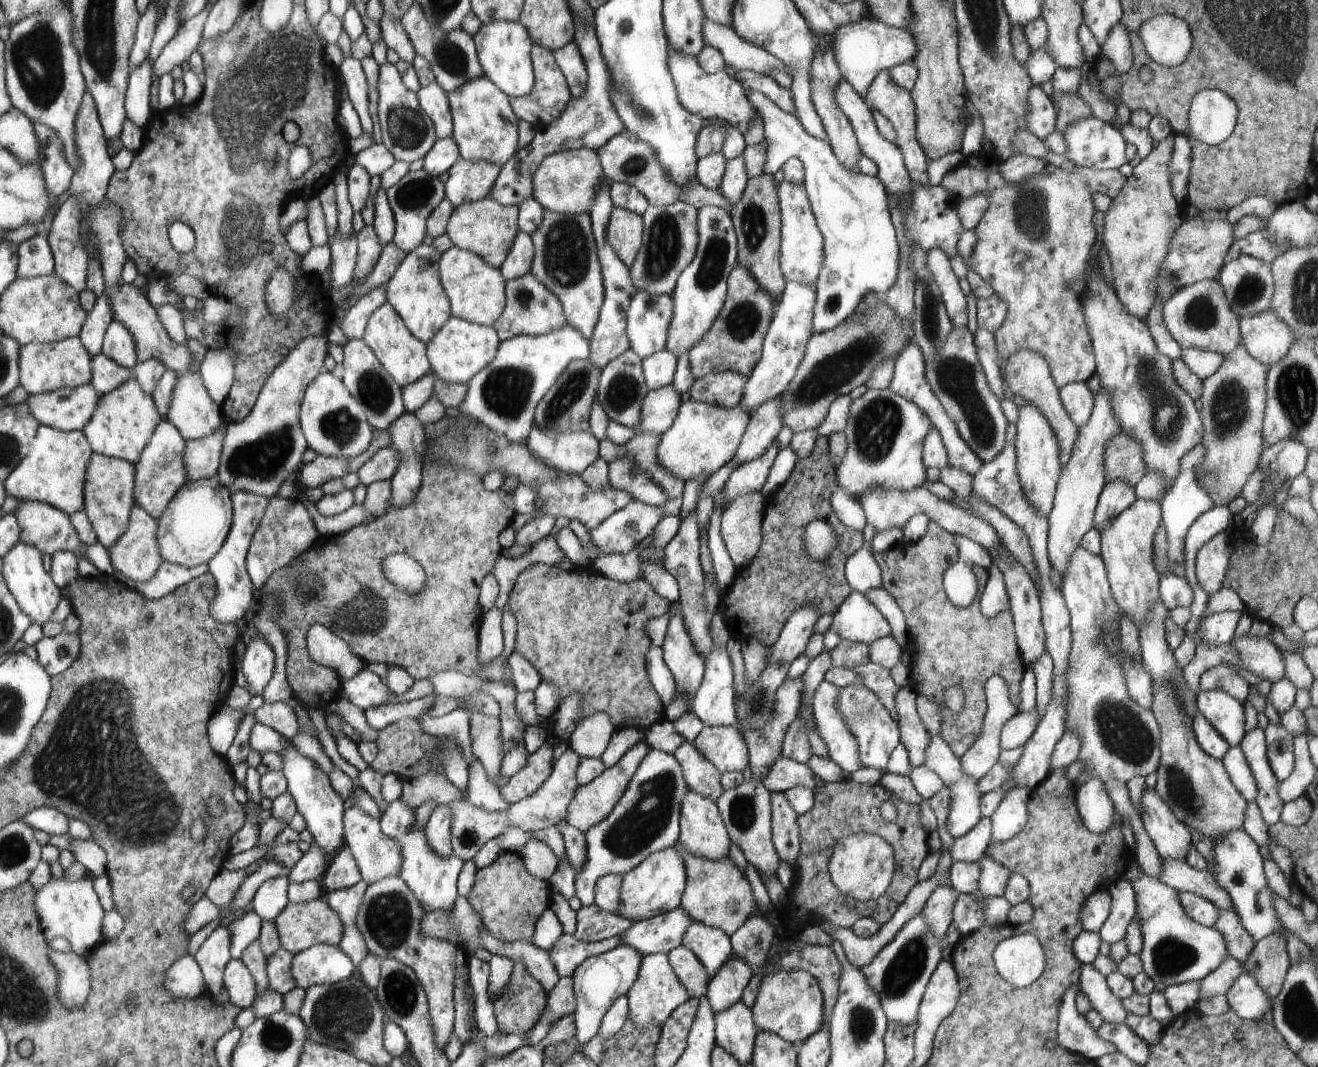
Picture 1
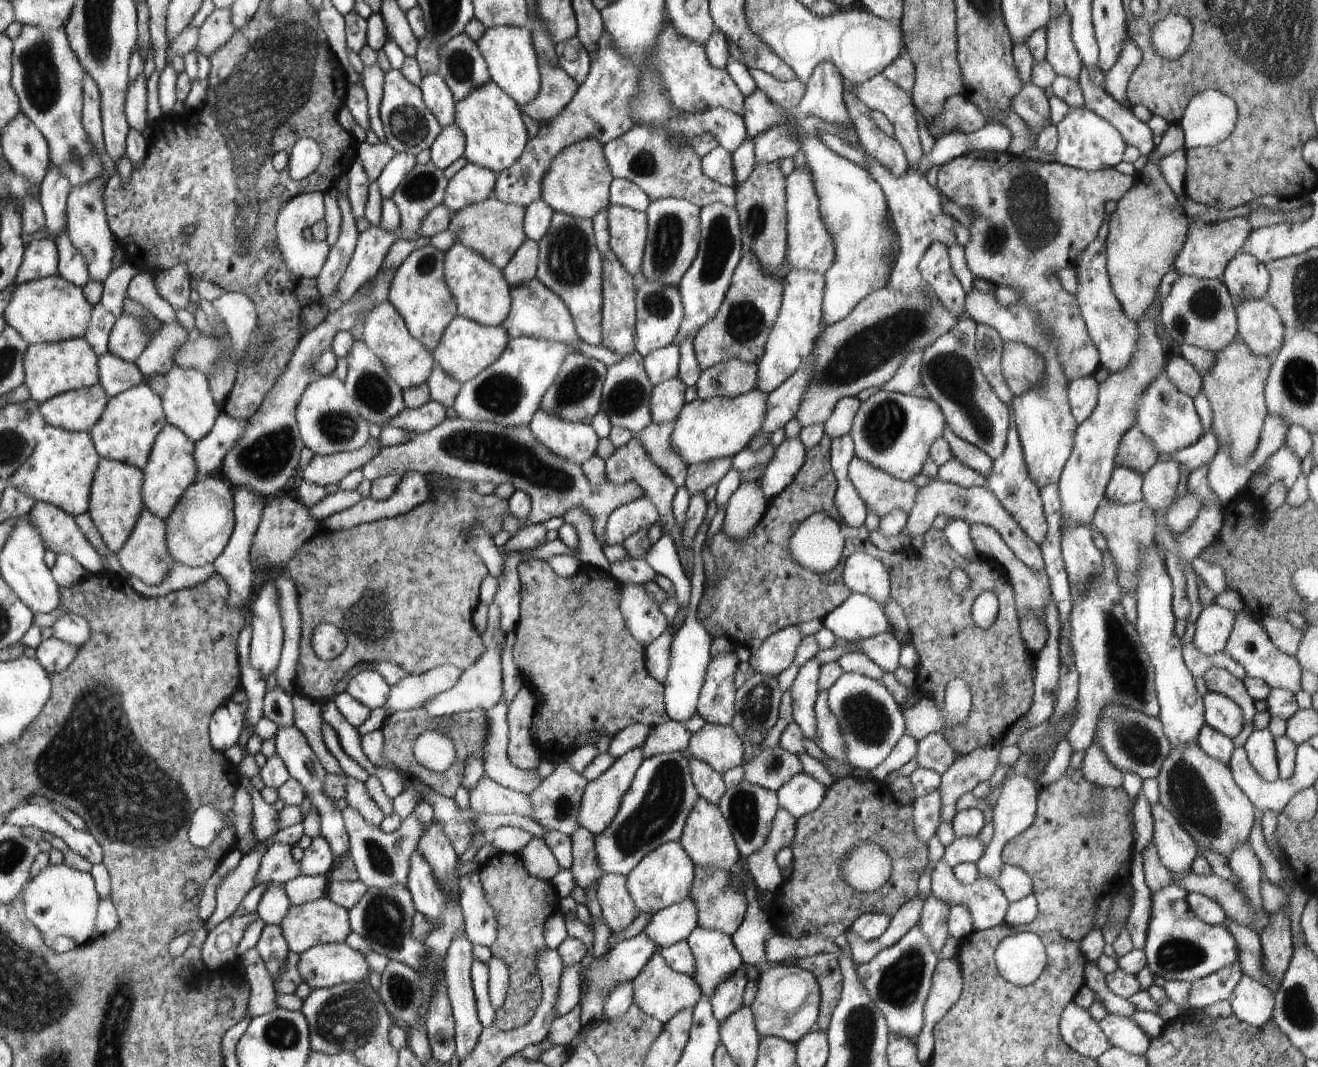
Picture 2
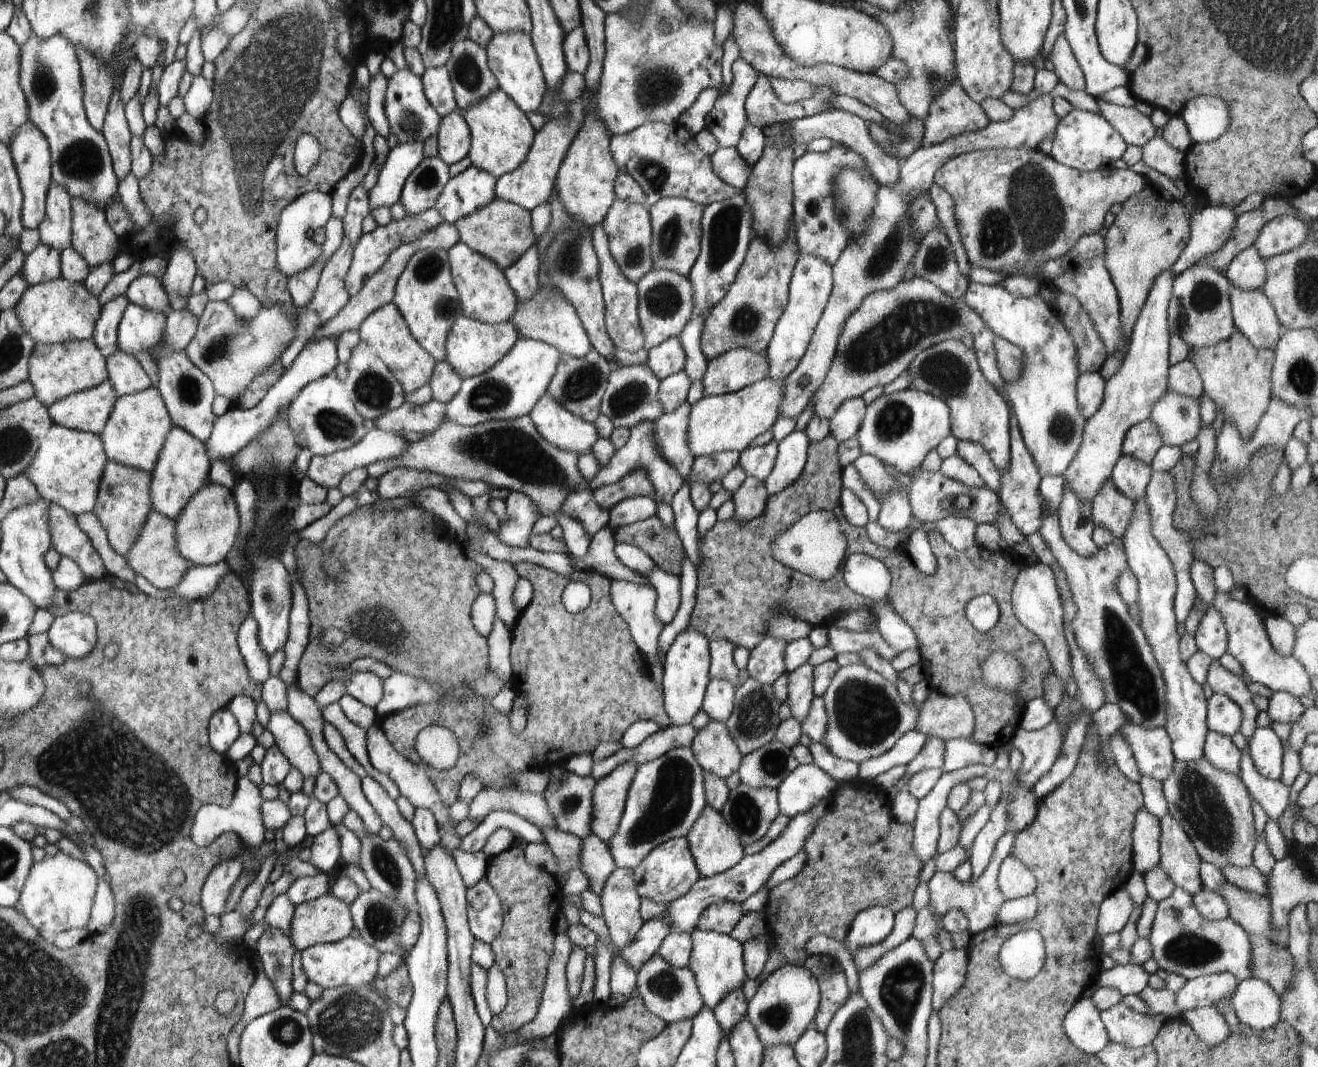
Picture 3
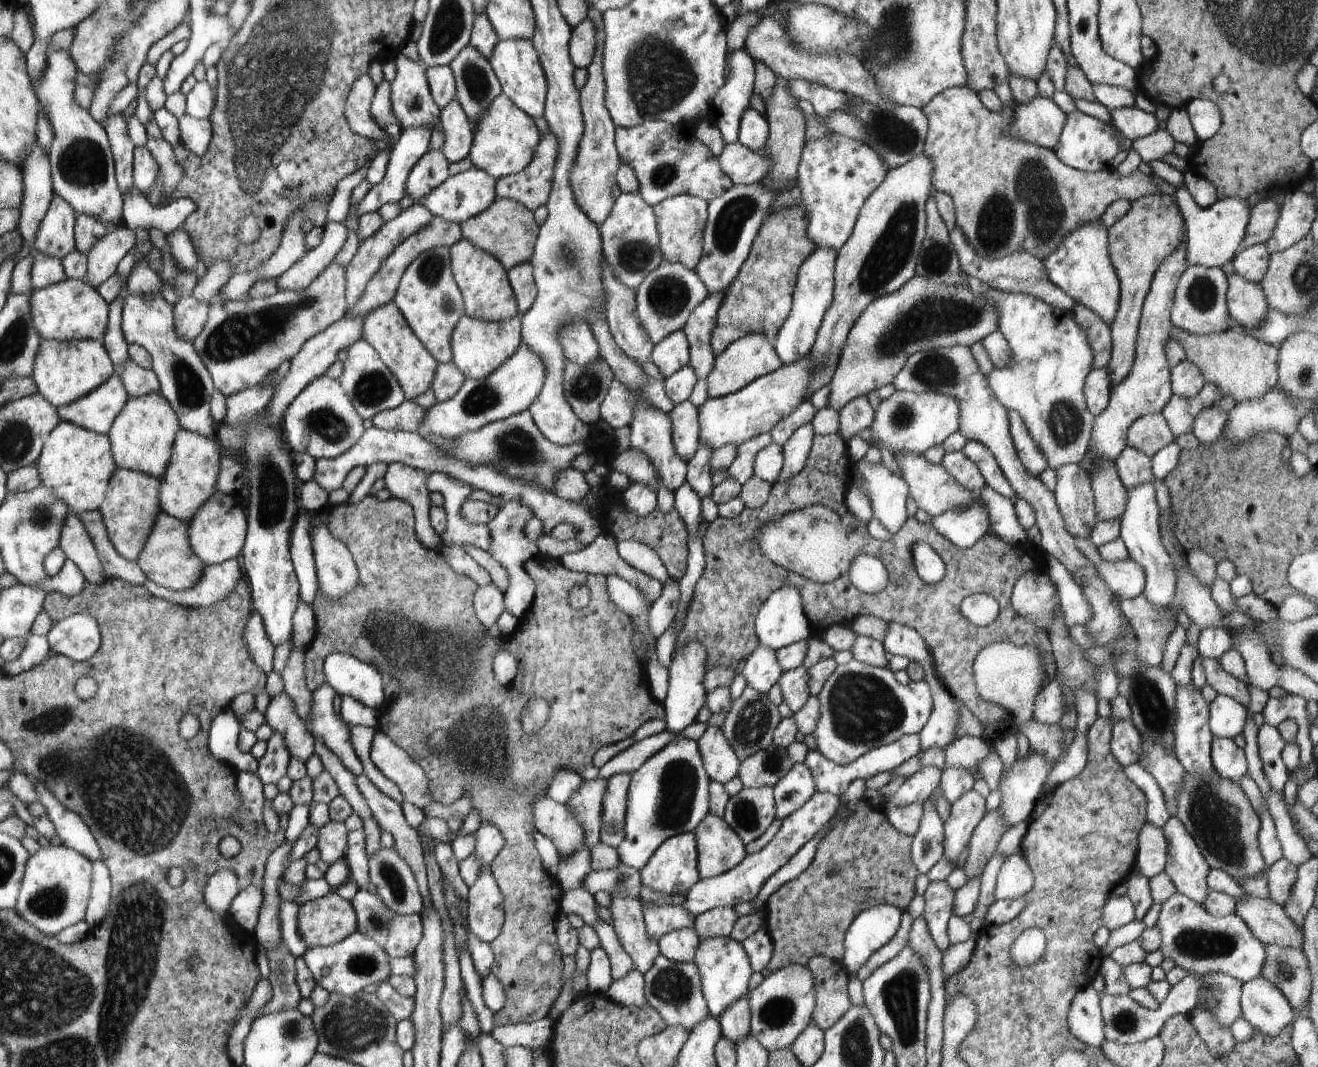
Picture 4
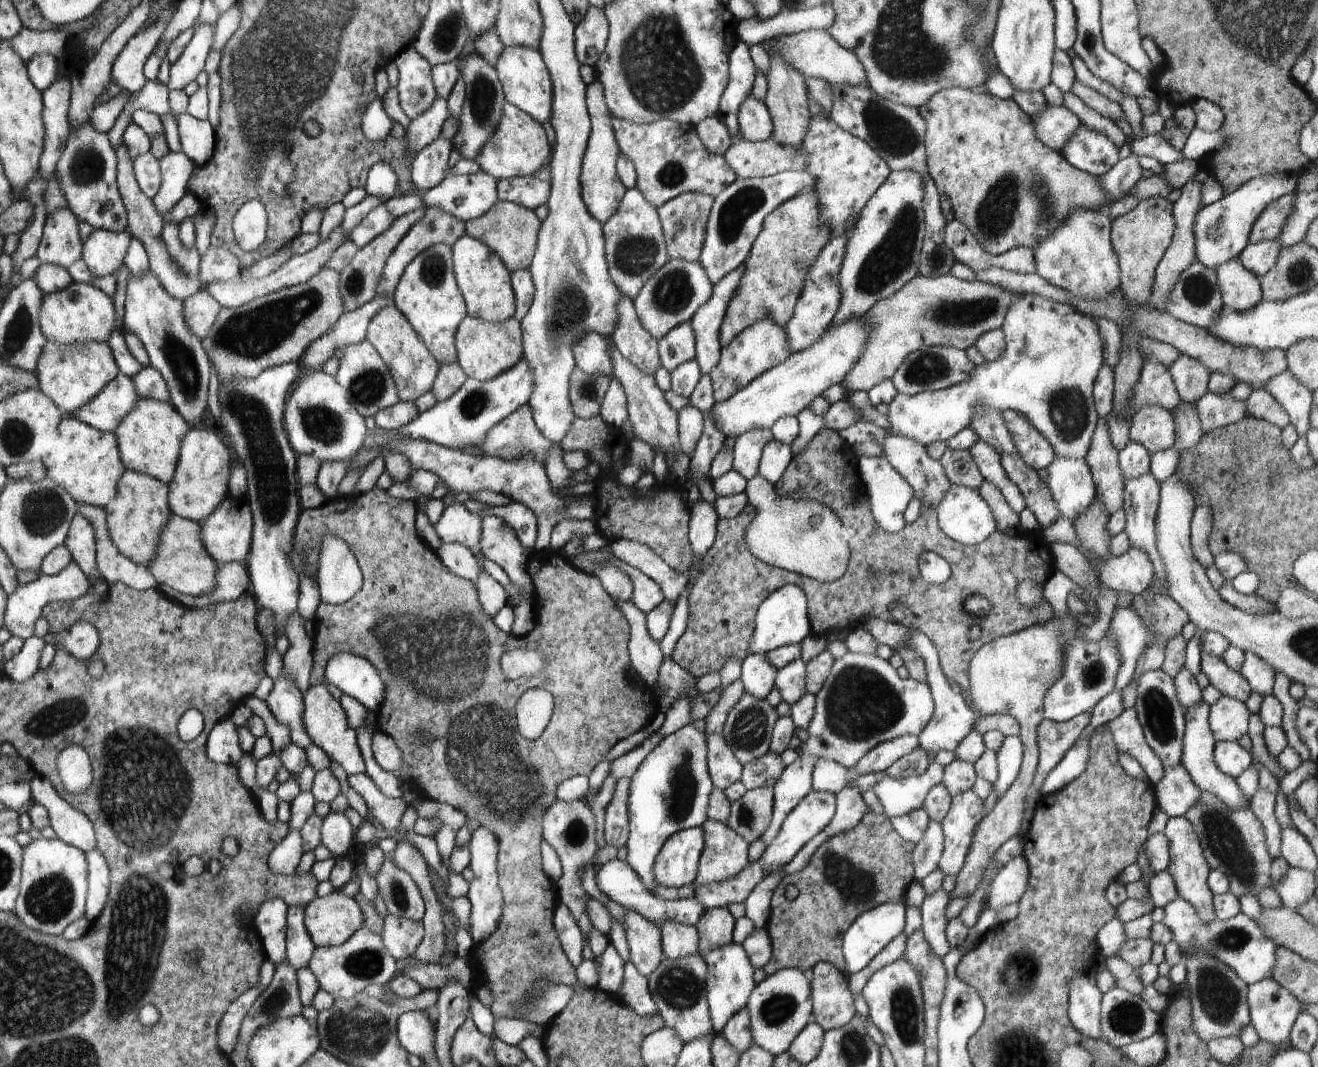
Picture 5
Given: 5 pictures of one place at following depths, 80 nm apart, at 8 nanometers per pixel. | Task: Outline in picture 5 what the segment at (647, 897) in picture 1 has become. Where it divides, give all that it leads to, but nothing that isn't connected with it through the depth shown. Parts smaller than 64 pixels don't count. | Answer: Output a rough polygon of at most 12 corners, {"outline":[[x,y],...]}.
{"outline":[[702,827],[667,838],[653,866],[666,888],[695,884]]}

